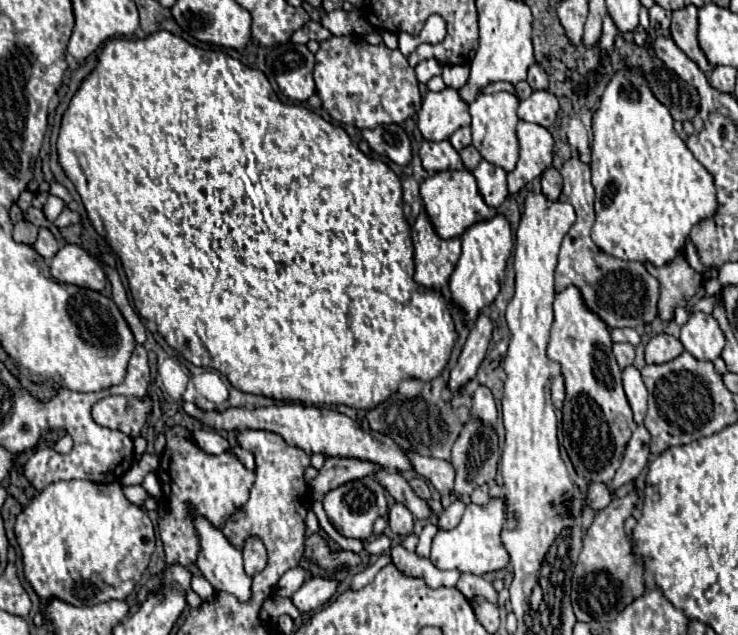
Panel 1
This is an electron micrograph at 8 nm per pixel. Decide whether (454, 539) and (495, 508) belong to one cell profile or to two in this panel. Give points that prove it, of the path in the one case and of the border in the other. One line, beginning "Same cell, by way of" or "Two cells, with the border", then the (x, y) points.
Same cell, by way of (476, 527)

